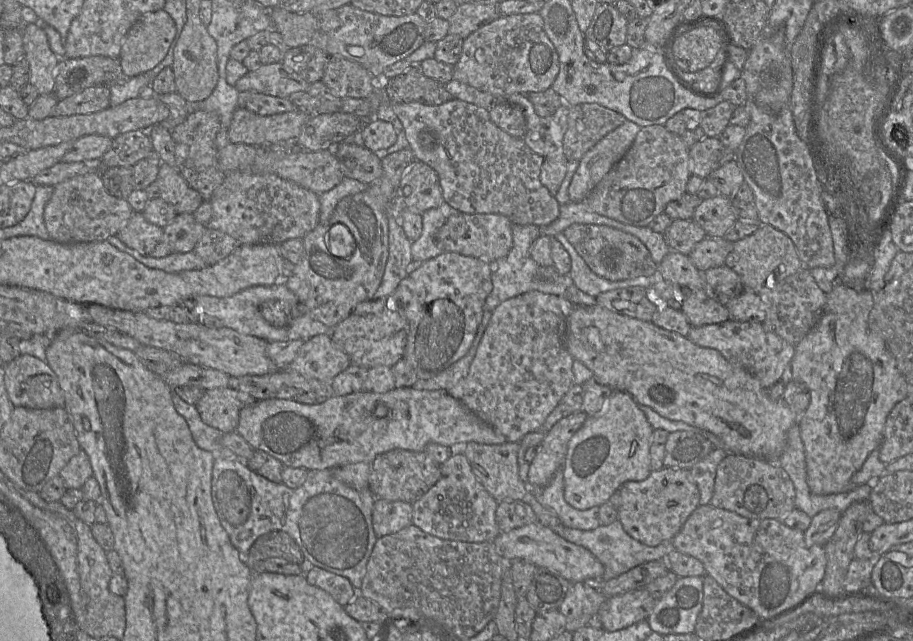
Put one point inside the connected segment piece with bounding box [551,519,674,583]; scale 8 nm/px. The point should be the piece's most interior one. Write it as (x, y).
(618, 552)

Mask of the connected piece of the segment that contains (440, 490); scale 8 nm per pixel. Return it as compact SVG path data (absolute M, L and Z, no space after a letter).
M451 447L452 455L441 465L441 477L413 504L412 524L422 531L446 540L493 542L500 534L496 522L498 503L477 479L462 450Z

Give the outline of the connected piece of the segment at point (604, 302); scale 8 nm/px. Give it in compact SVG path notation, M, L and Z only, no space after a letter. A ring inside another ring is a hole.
M633 286L600 293L597 304L613 312L643 321L654 320L668 308L654 287Z

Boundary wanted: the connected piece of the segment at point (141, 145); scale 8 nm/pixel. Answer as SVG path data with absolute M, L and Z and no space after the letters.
M136 130L115 137L101 161L103 168L132 168L140 160L154 155L155 151L147 130Z

